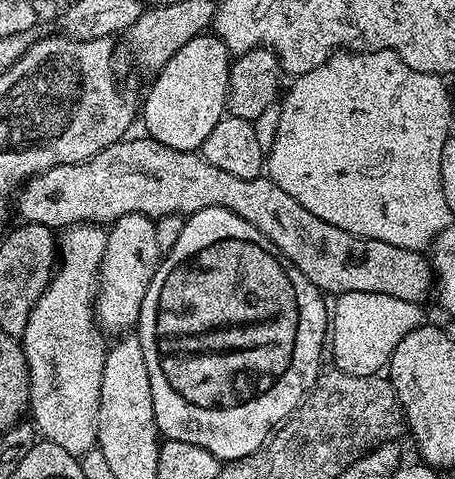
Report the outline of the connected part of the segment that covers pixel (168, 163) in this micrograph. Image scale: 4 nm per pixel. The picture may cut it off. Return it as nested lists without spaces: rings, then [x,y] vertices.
[[[124,137],[119,142],[103,147],[93,157],[89,157],[80,163],[70,163],[69,165],[57,165],[48,171],[42,171],[40,175],[35,175],[22,184],[17,191],[17,199],[19,195],[19,215],[20,220],[36,223],[37,225],[45,225],[52,229],[66,229],[75,227],[79,223],[97,223],[100,225],[110,225],[116,219],[125,217],[125,213],[141,213],[142,215],[150,215],[158,217],[161,215],[181,215],[189,216],[194,211],[201,209],[209,209],[210,207],[224,207],[229,209],[229,213],[237,213],[237,217],[241,217],[245,221],[249,221],[249,225],[253,225],[253,229],[257,229],[261,233],[265,233],[265,237],[269,237],[269,241],[273,241],[273,245],[277,245],[277,249],[281,249],[281,253],[285,253],[285,257],[289,257],[289,261],[293,261],[293,265],[297,265],[297,269],[301,269],[301,273],[305,273],[305,277],[309,277],[309,281],[314,287],[318,287],[320,292],[326,293],[331,297],[338,297],[345,293],[381,293],[382,295],[392,295],[398,299],[404,299],[410,303],[426,304],[427,298],[433,295],[433,270],[432,264],[420,252],[410,251],[404,247],[397,245],[389,245],[389,241],[377,241],[376,239],[362,239],[353,233],[345,233],[345,229],[341,229],[337,225],[333,225],[329,221],[321,221],[321,217],[313,217],[313,213],[309,213],[309,209],[305,209],[302,205],[297,205],[297,201],[293,201],[293,197],[289,197],[289,193],[285,193],[285,189],[281,189],[270,177],[260,177],[258,179],[246,179],[245,177],[235,177],[233,173],[227,173],[223,169],[219,169],[215,165],[211,165],[203,156],[194,151],[182,151],[181,149],[169,149],[169,145],[161,145],[161,141],[150,137],[142,137],[143,139],[131,139],[132,137]]]

